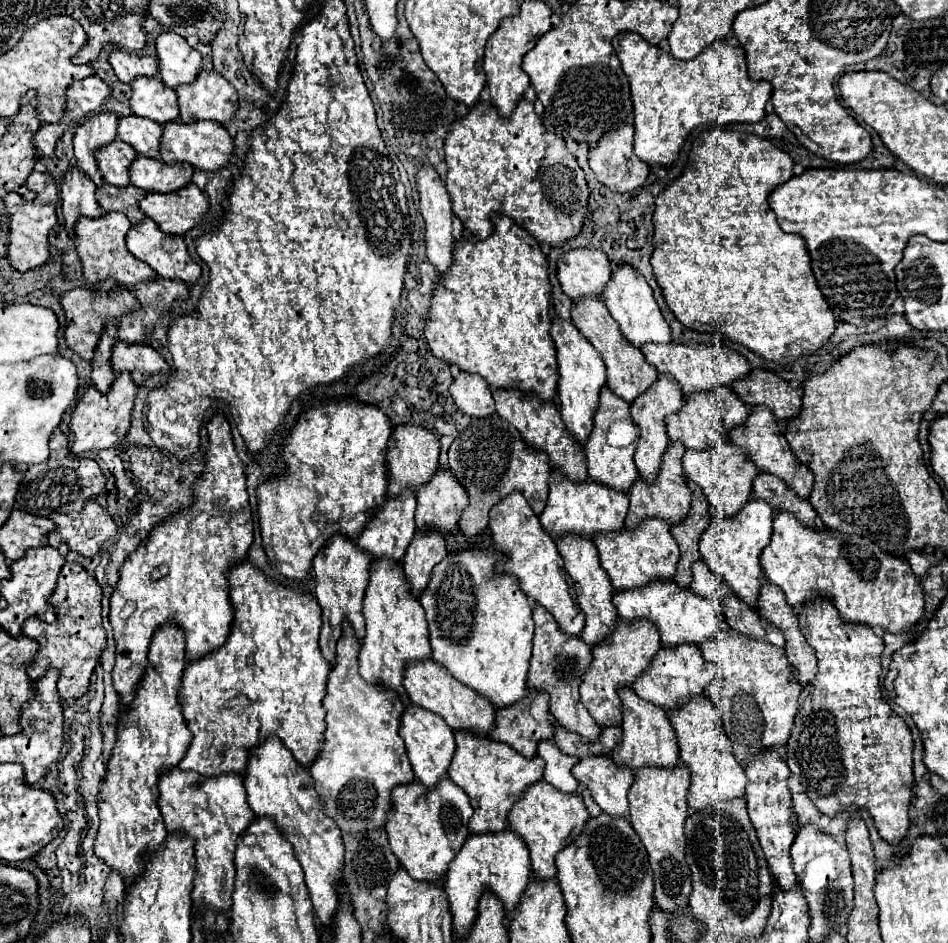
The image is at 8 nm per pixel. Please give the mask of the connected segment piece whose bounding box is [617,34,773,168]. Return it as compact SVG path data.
M623 34L619 40L617 58L621 62L623 72L631 84L631 100L635 114L635 154L649 166L671 166L689 136L697 126L711 124L757 124L765 118L765 104L771 100L773 88L769 82L755 82L747 74L745 54L741 46L729 46L725 40L713 42L705 48L695 60L683 62L675 60L671 54L663 52L657 46L647 44L639 34Z

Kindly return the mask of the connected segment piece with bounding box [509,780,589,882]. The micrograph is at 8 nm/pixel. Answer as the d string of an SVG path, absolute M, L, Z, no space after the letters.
M545 780L533 784L525 792L525 796L515 804L515 808L511 808L509 828L525 842L525 846L531 854L531 870L537 880L547 882L547 880L555 878L557 852L561 852L567 844L571 844L575 840L575 836L579 836L579 832L587 824L587 818L589 818L589 814L583 806L583 800L579 794L563 794Z

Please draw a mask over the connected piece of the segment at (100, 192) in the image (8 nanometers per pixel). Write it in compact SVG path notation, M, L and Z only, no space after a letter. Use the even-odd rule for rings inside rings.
M103 184L101 188L97 188L97 202L105 212L123 212L131 224L139 224L145 216L143 210L139 208L139 200L147 196L145 190L135 188L135 186L125 186L125 188L117 188L111 184Z

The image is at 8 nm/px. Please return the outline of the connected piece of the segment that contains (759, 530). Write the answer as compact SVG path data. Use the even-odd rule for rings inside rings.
M751 498L749 504L735 518L733 516L727 518L721 512L713 510L713 522L699 542L699 552L703 560L709 564L709 568L725 582L729 582L735 594L739 594L739 600L751 608L755 608L757 604L761 582L763 582L759 556L763 548L771 542L771 532L773 532L773 508L759 498ZM745 554L751 554L751 560L745 558Z

